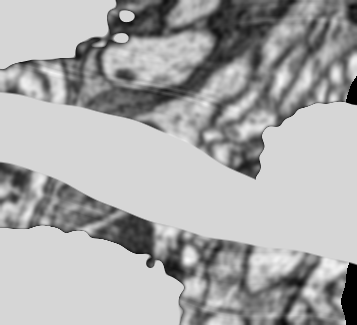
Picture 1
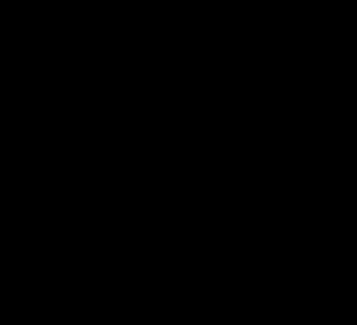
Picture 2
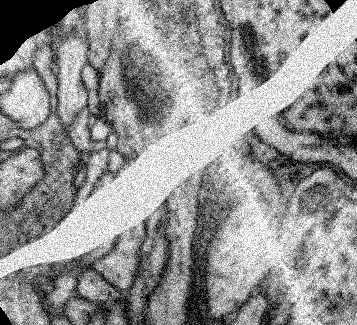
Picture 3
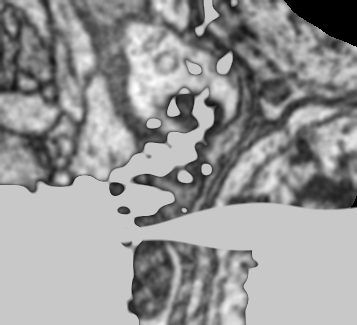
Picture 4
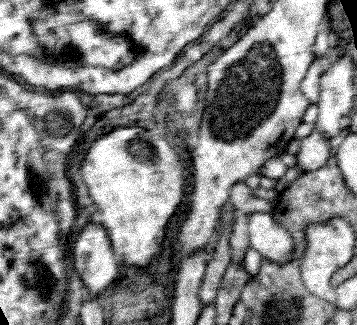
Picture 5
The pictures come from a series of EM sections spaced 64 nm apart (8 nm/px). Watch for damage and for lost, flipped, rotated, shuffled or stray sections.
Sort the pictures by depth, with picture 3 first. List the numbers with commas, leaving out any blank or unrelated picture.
3, 1, 5, 4

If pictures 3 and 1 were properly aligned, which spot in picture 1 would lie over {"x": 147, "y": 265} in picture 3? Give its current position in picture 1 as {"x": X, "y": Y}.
{"x": 239, "y": 103}

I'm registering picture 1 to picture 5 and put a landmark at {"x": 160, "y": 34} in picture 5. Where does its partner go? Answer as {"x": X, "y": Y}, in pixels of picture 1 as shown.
{"x": 15, "y": 201}

